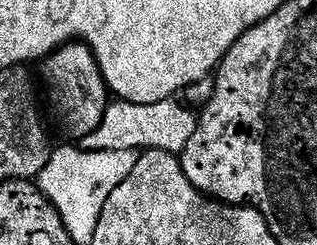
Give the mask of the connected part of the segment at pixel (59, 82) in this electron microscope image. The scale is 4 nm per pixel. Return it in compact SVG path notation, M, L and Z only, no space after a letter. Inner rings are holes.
M76 41L48 55L42 67L43 79L47 82L47 99L64 133L72 135L75 141L86 138L97 129L97 125L101 125L101 117L105 117L105 109L109 106L107 83L97 65L95 54L86 43Z

